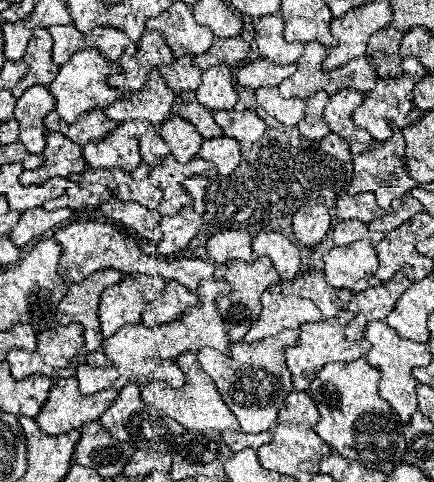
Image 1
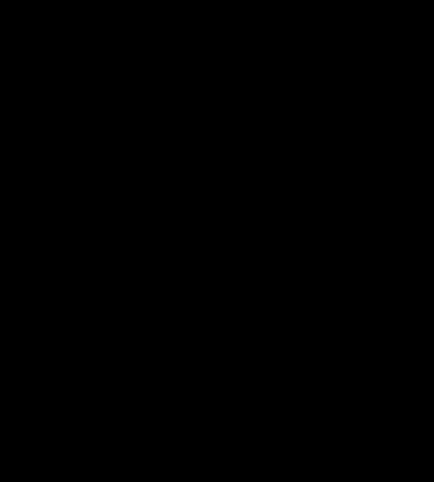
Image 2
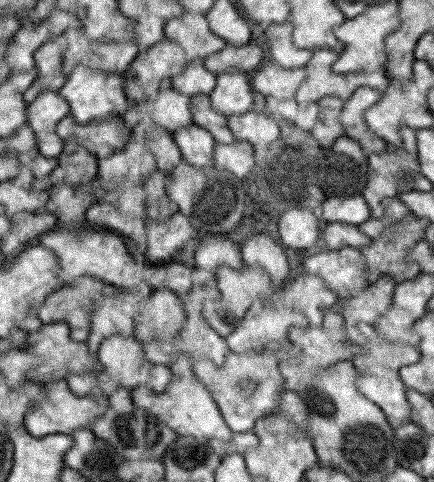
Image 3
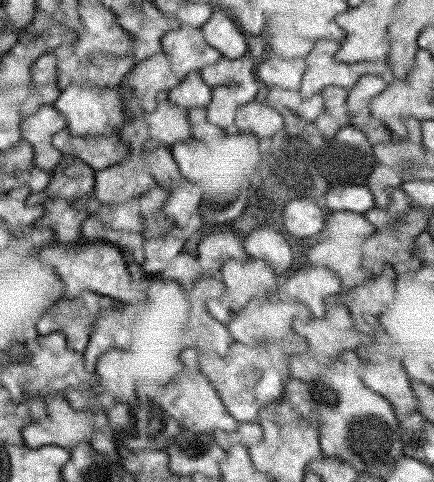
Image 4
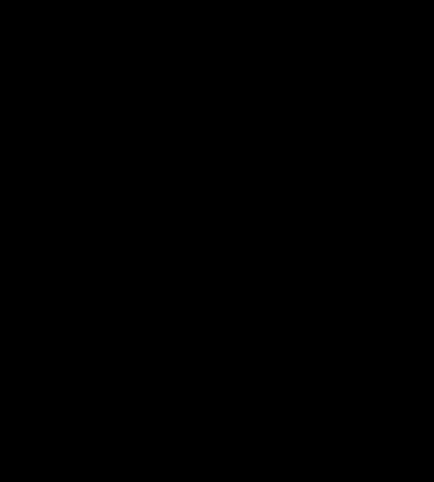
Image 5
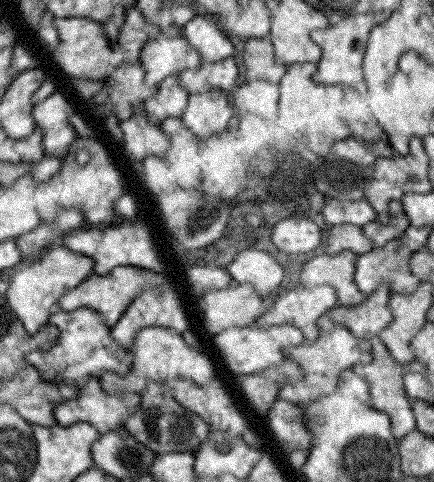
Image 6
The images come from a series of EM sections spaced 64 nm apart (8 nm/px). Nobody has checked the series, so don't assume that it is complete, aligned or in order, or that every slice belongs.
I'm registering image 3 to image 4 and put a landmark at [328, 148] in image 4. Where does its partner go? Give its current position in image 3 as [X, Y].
[325, 159]

